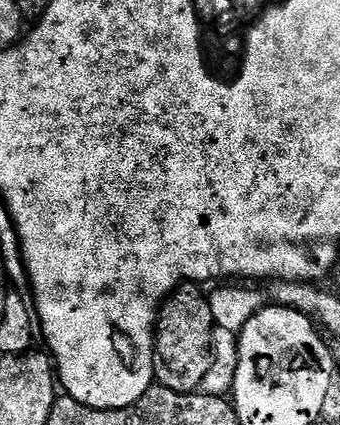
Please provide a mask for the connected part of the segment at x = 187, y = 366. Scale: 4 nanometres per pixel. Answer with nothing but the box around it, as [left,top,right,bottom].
[154,284,214,394]

